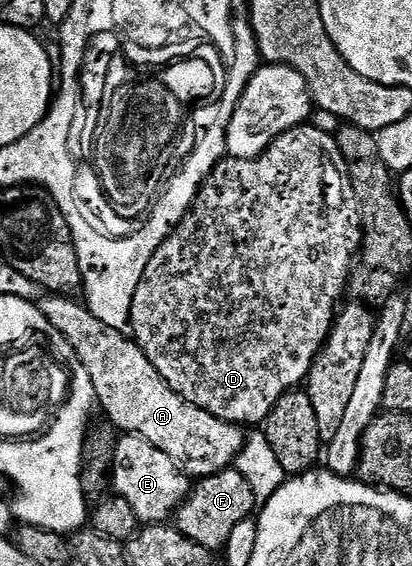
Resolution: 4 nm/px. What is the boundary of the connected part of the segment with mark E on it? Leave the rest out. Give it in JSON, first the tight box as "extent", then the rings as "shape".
{"extent":[111,435,190,525],"shape":[[[125,435],[118,440],[113,471],[111,474],[111,489],[116,496],[127,499],[135,511],[138,522],[146,525],[159,525],[168,522],[189,496],[190,478],[185,476],[171,459],[159,447],[147,443],[147,439]]]}

